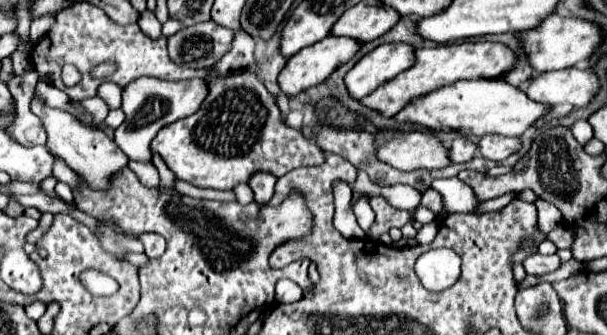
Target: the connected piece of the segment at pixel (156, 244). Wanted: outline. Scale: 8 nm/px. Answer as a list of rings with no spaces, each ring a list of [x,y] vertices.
[[[149,232],[149,234],[139,234],[139,240],[143,242],[144,253],[149,259],[160,258],[161,254],[166,250],[167,242],[165,238],[159,236],[159,234],[153,234],[153,232]]]

